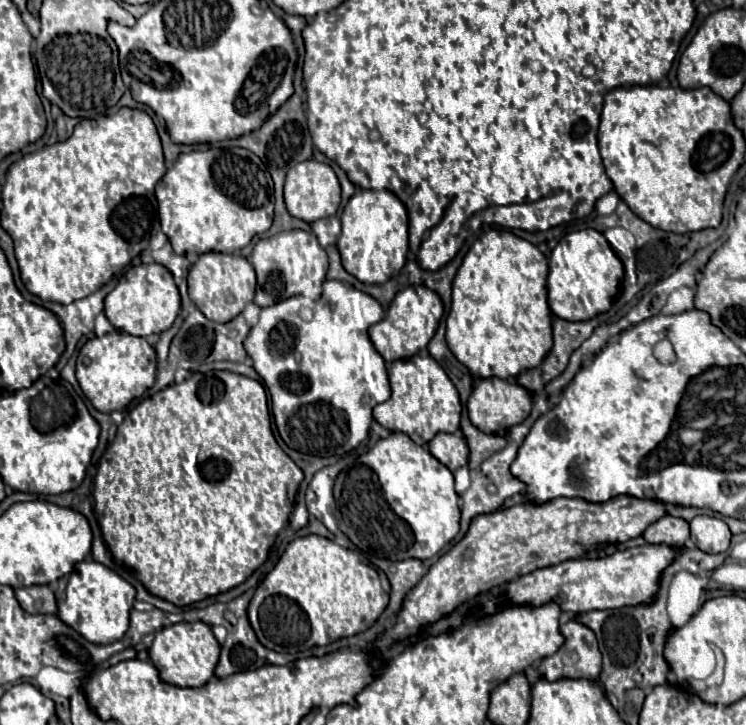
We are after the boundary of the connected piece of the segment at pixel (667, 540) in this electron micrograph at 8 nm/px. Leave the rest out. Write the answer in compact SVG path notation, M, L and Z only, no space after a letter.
M663 515L643 531L647 543L663 543L669 547L683 547L689 541L689 523L679 517Z

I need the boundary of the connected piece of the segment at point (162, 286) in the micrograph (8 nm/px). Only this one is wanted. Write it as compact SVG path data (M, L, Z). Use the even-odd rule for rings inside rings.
M141 263L131 267L117 283L117 287L105 297L105 315L115 329L129 335L147 337L151 333L163 333L171 327L179 313L181 301L173 275L159 263Z

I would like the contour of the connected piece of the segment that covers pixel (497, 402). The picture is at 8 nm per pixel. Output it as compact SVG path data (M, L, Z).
M489 377L477 383L477 387L473 389L469 397L467 409L469 409L469 419L477 429L481 429L483 433L491 433L491 435L505 435L507 429L523 423L529 417L532 403L531 395L521 385L507 381L507 379L499 379L499 377Z

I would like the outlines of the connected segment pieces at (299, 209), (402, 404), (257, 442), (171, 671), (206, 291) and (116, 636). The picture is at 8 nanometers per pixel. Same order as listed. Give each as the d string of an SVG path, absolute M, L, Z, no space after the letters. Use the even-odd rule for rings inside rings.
M311 159L311 161L303 161L299 165L293 165L287 171L287 177L285 177L285 205L287 205L287 211L293 217L297 217L301 221L307 221L307 223L313 223L317 219L335 215L337 209L339 209L339 203L341 203L341 187L339 187L335 171L329 165Z
M417 353L409 359L393 361L389 383L391 397L373 409L375 421L385 429L407 433L417 445L427 445L437 433L455 433L459 429L459 393L431 355Z
M209 371L209 373L195 373L193 377L185 379L183 383L173 383L151 397L143 399L137 407L133 407L123 423L117 429L117 435L113 443L107 447L99 461L99 469L95 475L95 515L99 519L103 539L117 563L123 563L131 567L137 575L137 579L145 585L145 589L161 597L165 601L171 601L177 607L191 605L195 601L201 601L205 597L225 593L237 585L241 585L257 567L261 567L269 555L269 547L275 541L277 533L285 527L293 503L295 503L295 493L299 483L303 481L303 471L291 461L289 455L277 445L273 431L271 431L271 417L267 409L267 399L265 399L265 387L245 375L237 375L231 371Z
M181 621L155 633L153 645L149 647L149 659L159 671L161 681L177 687L201 687L213 677L215 665L219 661L219 643L207 623Z
M205 253L197 259L187 275L189 299L197 309L215 323L227 323L235 319L243 307L255 297L255 271L253 265L241 255L227 253Z
M81 561L79 565L75 565L73 573L69 573L69 581L65 587L65 595L59 601L57 599L57 617L69 625L73 631L77 631L83 639L87 639L89 643L97 643L97 645L109 645L113 641L119 641L127 627L129 627L129 611L135 603L135 589L133 585L129 585L123 577L119 577L115 571L111 571L109 567L97 563L97 561Z

